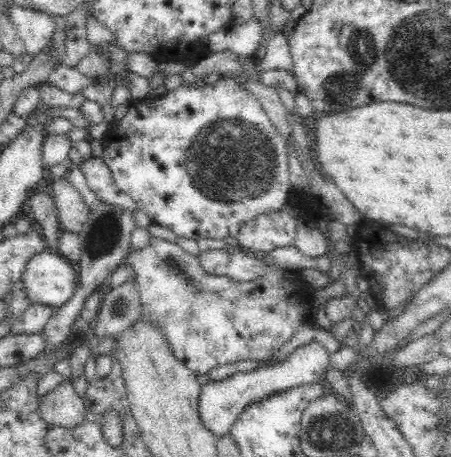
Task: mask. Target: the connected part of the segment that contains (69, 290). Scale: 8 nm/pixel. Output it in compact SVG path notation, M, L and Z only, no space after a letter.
M48 249L31 257L21 284L31 302L60 307L74 295L79 282L67 259Z

